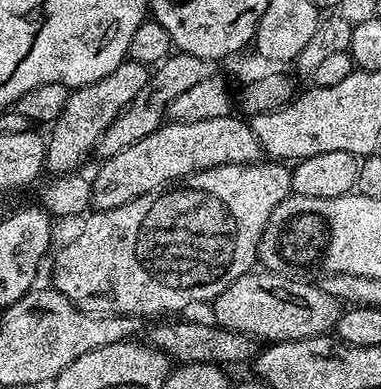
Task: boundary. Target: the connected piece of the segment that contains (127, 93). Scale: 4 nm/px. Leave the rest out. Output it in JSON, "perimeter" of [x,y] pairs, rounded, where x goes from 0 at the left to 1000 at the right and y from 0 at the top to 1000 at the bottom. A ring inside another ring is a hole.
{"perimeter":[[[336,149],[320,165],[302,170],[281,201],[260,201],[260,211],[239,211],[215,226],[194,226],[176,252],[176,272],[165,293],[126,332],[118,373],[118,432],[139,447],[199,442],[213,419],[252,383],[260,355],[333,283],[349,270],[354,242],[375,231],[391,208],[394,177],[383,167]]]}

